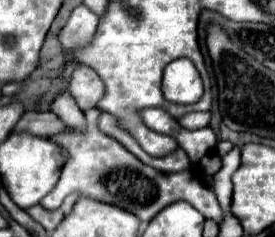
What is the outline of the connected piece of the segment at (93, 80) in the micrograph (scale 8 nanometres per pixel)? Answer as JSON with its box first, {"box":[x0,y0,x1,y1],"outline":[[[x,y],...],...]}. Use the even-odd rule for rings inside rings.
{"box":[68,64,104,110],"outline":[[[76,64],[74,72],[70,76],[68,90],[76,98],[80,110],[94,108],[104,92],[98,74],[94,70],[90,70],[90,66],[86,66],[86,64]]]}

